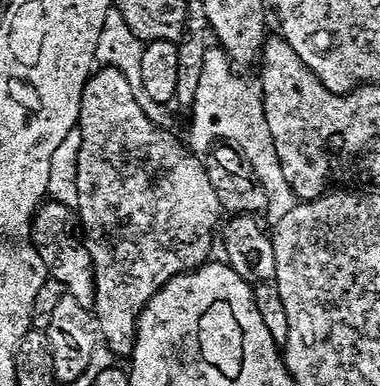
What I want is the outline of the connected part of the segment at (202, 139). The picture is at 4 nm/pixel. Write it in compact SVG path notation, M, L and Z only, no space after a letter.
M221 47L207 48L204 55L204 67L200 70L200 83L196 86L194 104L188 110L190 116L190 137L188 145L193 152L202 155L211 147L221 143L231 145L244 155L244 159L256 171L256 179L268 195L264 214L267 222L284 219L296 203L294 192L284 179L284 170L280 167L278 148L272 143L272 131L268 131L268 119L264 119L262 91L257 80L249 81L241 77L229 57Z

